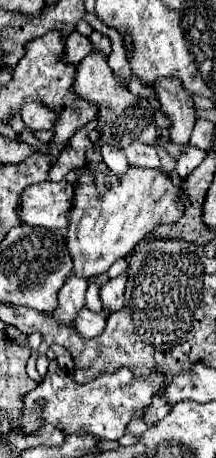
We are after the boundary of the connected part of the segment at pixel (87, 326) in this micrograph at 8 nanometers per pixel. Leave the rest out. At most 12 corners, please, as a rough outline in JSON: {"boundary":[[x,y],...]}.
{"boundary":[[84,306],[76,314],[78,332],[92,338],[104,330],[104,312]]}

